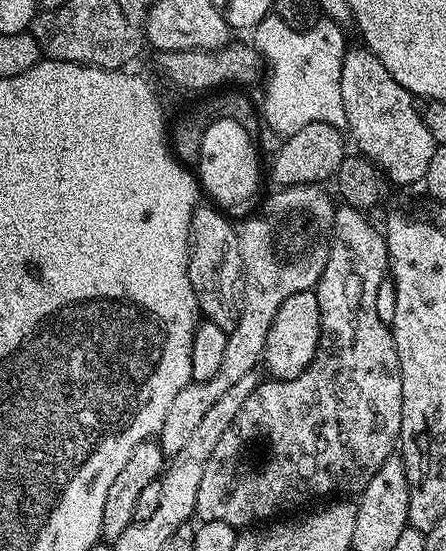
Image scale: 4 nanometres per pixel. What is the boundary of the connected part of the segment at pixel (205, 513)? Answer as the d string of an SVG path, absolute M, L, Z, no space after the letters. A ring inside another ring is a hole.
M342 203L335 208L334 226L330 229L330 254L328 263L320 275L316 292L320 303L320 339L314 352L312 363L296 379L280 381L277 379L259 380L257 387L244 399L240 411L236 411L236 419L220 435L220 443L216 443L216 451L212 451L212 459L208 459L208 467L204 467L204 475L200 478L200 492L196 494L195 514L202 521L223 521L235 527L250 527L267 519L277 518L285 509L290 509L302 493L338 493L334 495L358 495L372 483L372 475L384 467L384 463L395 452L402 436L402 380L400 379L400 359L396 355L396 343L390 334L390 326L380 321L376 315L376 295L388 273L386 256L386 238L383 230L369 221L367 214Z

